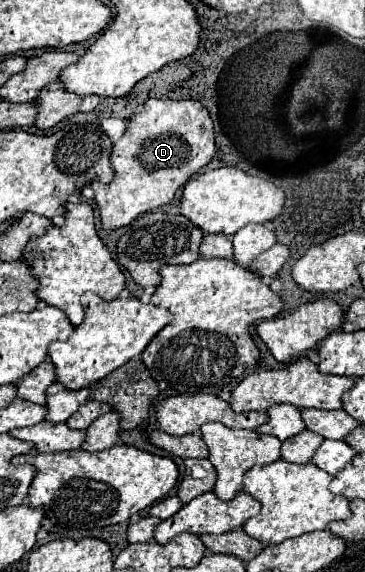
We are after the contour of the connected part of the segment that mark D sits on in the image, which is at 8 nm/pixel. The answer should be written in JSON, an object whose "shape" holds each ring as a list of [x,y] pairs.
{"shape":[[[149,98],[143,110],[129,118],[125,134],[113,144],[113,180],[109,184],[91,182],[101,226],[105,230],[115,230],[131,224],[139,214],[169,204],[175,192],[211,162],[215,154],[213,138],[213,122],[201,102]]]}

